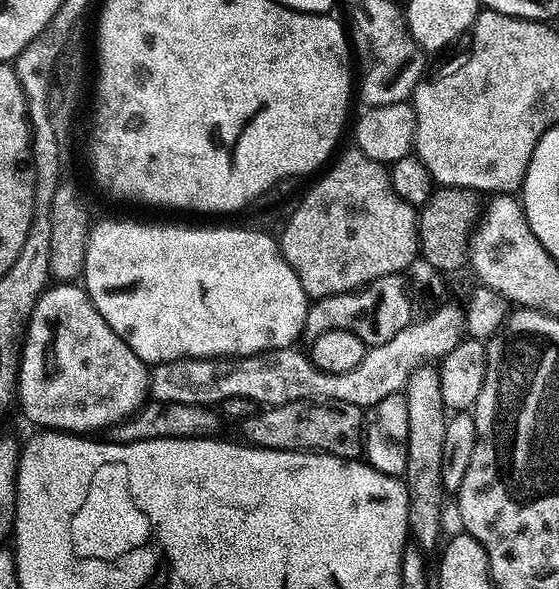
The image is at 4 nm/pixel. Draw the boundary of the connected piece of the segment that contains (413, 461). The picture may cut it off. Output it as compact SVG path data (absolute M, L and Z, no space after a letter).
M437 367L415 368L410 373L404 395L408 402L408 466L404 483L408 494L410 536L419 548L430 550L434 543L439 543L438 535L442 532L442 503L448 499L440 478L448 409L440 394L440 374Z

